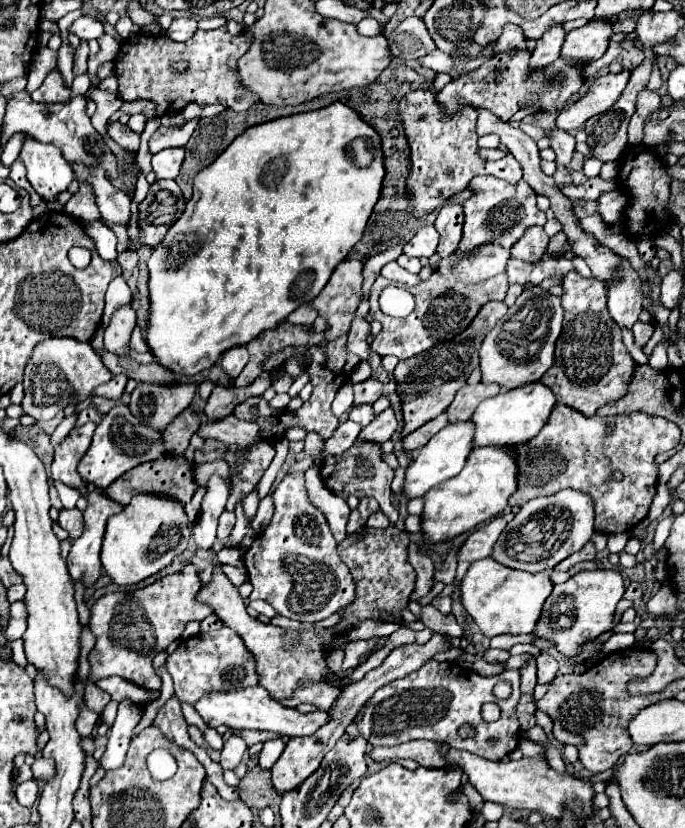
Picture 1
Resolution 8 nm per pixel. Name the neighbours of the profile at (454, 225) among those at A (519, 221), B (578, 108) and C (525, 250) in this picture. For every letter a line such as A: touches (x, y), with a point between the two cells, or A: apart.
A: touches (462, 225)
B: apart
C: apart

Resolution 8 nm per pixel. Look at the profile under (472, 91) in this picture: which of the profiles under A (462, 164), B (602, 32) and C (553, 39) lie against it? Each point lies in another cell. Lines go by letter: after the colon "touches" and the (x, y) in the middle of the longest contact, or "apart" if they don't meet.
A: touches (453, 114)
B: touches (569, 62)
C: touches (537, 70)

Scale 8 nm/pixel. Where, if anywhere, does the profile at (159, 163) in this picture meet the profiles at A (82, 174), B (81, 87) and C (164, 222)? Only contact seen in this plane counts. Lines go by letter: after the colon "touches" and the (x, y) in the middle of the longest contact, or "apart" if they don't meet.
A: apart
B: apart
C: touches (166, 179)

